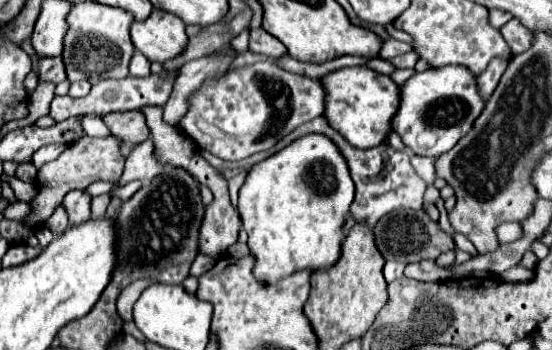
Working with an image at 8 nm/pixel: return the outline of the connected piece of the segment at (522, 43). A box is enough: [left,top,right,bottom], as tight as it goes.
[501,17,531,55]

